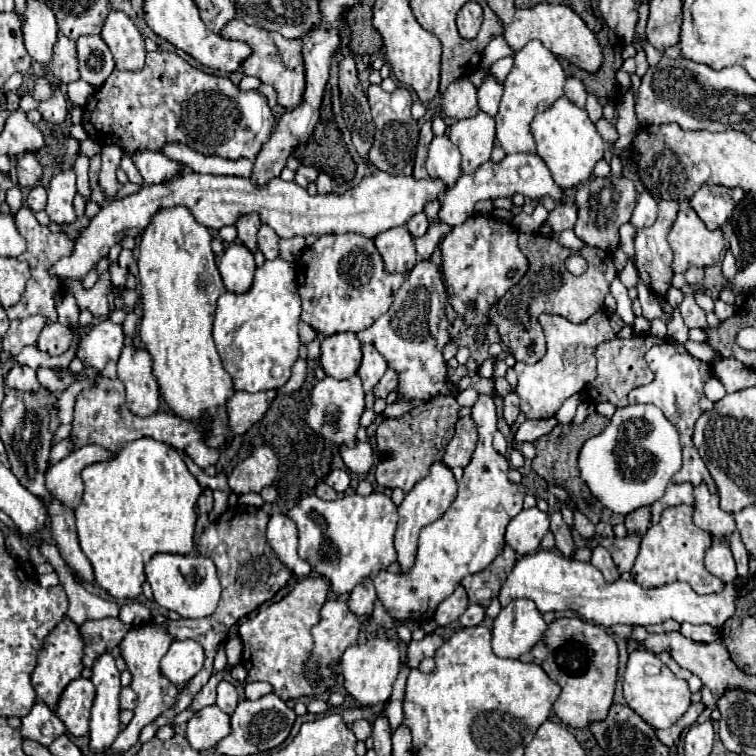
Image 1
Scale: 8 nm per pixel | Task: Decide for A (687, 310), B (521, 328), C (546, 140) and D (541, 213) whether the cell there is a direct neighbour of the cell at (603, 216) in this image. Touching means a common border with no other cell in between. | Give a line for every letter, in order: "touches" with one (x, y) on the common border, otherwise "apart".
A: apart
B: touches (599, 248)
C: touches (581, 183)
D: apart

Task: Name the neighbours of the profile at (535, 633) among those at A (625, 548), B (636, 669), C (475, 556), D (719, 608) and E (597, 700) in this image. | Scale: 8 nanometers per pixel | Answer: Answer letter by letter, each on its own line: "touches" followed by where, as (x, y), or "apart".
A: apart
B: apart
C: apart
D: touches (526, 599)
E: touches (534, 644)

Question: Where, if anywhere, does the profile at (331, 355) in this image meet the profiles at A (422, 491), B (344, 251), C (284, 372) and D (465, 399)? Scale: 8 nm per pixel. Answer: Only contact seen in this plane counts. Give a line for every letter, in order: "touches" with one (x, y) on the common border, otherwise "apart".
A: apart
B: touches (339, 333)
C: apart
D: apart

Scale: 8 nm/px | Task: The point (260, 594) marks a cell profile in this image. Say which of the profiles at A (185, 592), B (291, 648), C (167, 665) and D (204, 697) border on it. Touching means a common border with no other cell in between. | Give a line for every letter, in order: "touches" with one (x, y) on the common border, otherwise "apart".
A: touches (220, 587)
B: touches (253, 611)
C: touches (203, 652)
D: touches (199, 690)

